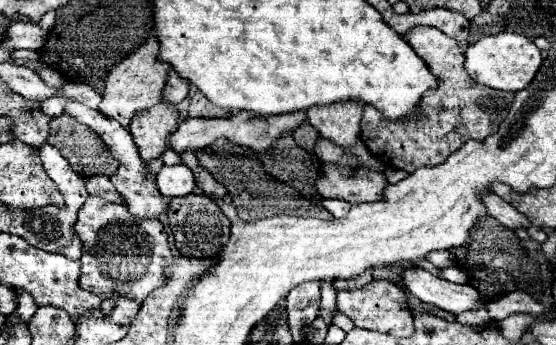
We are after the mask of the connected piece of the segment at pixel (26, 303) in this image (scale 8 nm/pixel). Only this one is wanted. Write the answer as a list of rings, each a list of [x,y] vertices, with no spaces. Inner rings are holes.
[[[16,288],[16,294],[18,294],[18,318],[20,318],[20,322],[28,324],[28,320],[32,318],[32,314],[36,312],[38,306],[36,306],[34,298],[28,292],[24,292],[22,288]]]

